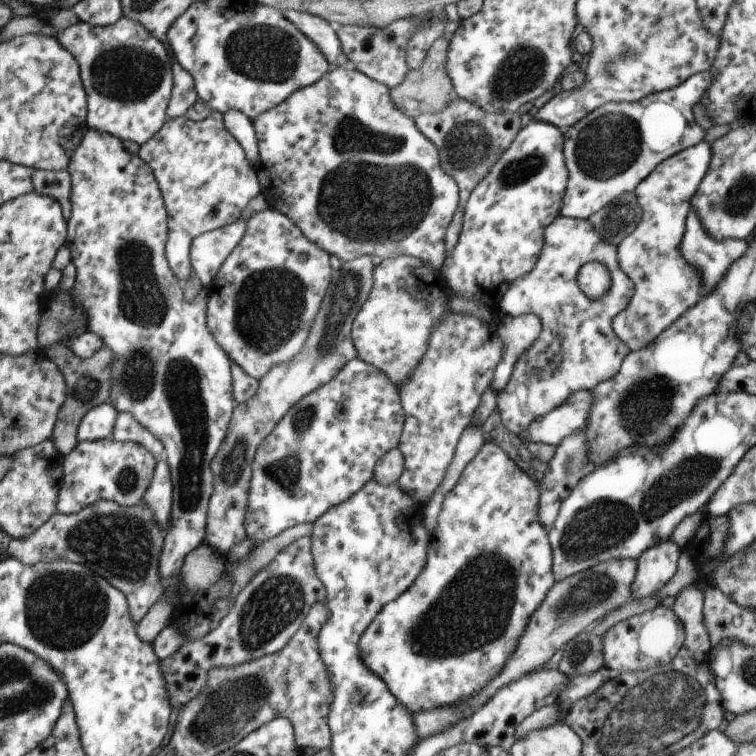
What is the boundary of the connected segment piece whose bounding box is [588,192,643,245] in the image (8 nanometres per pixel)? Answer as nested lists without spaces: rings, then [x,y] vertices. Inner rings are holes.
[[[632,192],[614,199],[598,212],[591,214],[588,219],[603,239],[619,245],[636,230],[642,211],[642,207],[637,203],[635,193]],[[624,202],[632,204],[630,210],[626,210]]]

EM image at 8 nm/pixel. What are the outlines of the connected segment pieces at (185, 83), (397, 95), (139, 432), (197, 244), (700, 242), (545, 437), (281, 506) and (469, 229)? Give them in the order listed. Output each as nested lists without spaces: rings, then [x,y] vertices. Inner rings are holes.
[[[178,62],[172,64],[171,71],[173,72],[173,87],[167,106],[167,118],[175,119],[184,117],[186,110],[194,104],[199,96],[192,75],[186,72]]]
[[[437,38],[425,58],[428,65],[420,69],[410,69],[398,86],[390,88],[393,103],[406,116],[415,118],[426,112],[440,112],[454,100],[453,84],[445,69],[448,45],[446,38]]]
[[[120,411],[117,414],[116,425],[110,438],[138,443],[155,456],[156,462],[166,461],[167,452],[160,439],[142,426],[128,411]]]
[[[240,218],[234,224],[202,233],[192,240],[189,257],[193,274],[204,288],[214,280],[220,265],[242,240],[245,222]]]
[[[691,206],[687,221],[685,224],[686,232],[682,237],[679,251],[684,260],[693,266],[699,273],[701,272],[701,285],[704,295],[713,293],[720,284],[720,281],[726,276],[727,270],[749,249],[752,235],[748,239],[726,239],[725,241],[716,241],[703,228],[699,221],[695,209]]]
[[[580,389],[568,397],[568,400],[551,410],[548,414],[537,418],[518,437],[525,443],[534,441],[557,446],[557,444],[575,430],[587,424],[595,396],[588,390]]]
[[[358,356],[347,362],[330,382],[301,398],[260,443],[253,460],[244,530],[255,546],[297,524],[315,523],[330,507],[358,492],[372,480],[377,462],[399,445],[404,421],[398,387],[380,369]]]
[[[532,119],[522,127],[512,144],[494,163],[490,172],[474,187],[464,207],[463,227],[455,247],[445,251],[441,273],[457,297],[474,301],[493,310],[517,278],[528,274],[538,262],[545,244],[545,230],[560,216],[569,181],[563,148],[564,131],[557,126]]]

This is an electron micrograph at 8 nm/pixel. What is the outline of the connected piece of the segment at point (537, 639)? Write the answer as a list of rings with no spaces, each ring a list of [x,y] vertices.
[[[612,559],[601,562],[591,569],[555,582],[546,595],[545,601],[534,611],[514,654],[506,661],[502,672],[494,677],[476,697],[456,707],[430,709],[424,713],[412,713],[420,741],[436,733],[442,733],[450,725],[469,717],[476,707],[481,707],[499,688],[506,683],[518,680],[521,676],[552,666],[563,646],[592,622],[606,617],[607,614],[631,601],[631,586],[637,569],[637,560]]]

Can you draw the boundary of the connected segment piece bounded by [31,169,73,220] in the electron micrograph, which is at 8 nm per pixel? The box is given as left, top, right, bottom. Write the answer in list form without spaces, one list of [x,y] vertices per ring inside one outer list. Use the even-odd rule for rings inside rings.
[[[35,169],[31,178],[34,180],[34,192],[57,199],[66,220],[71,217],[72,181],[67,170],[45,171]]]

